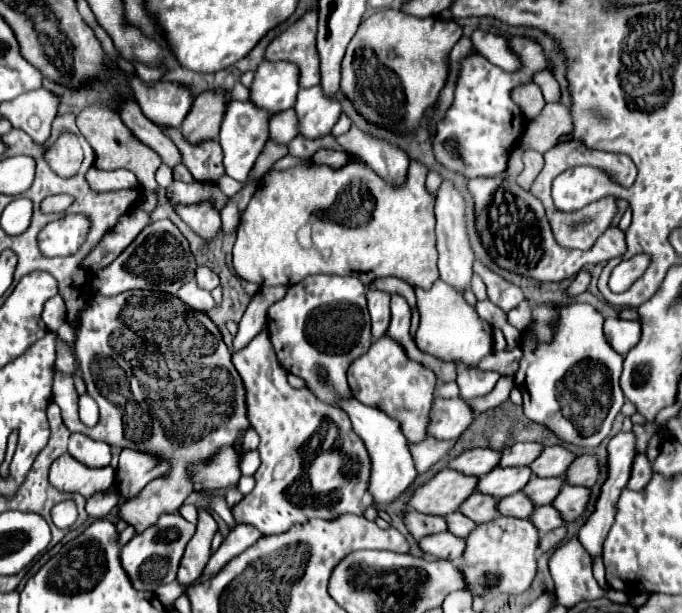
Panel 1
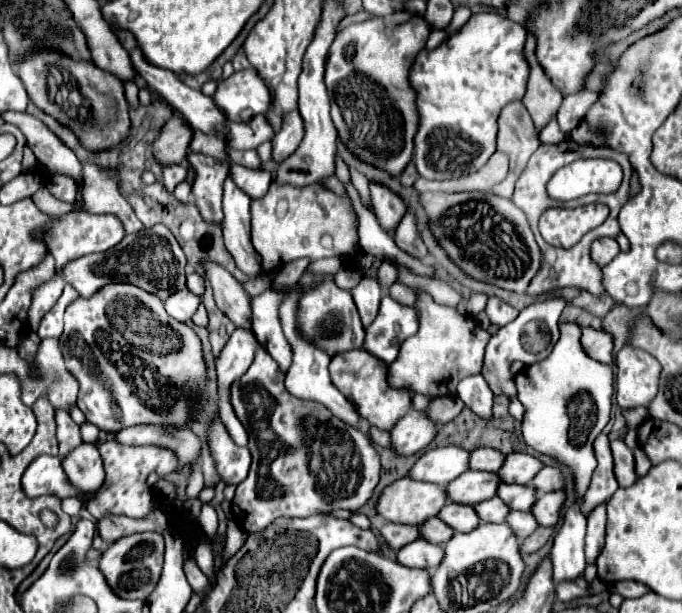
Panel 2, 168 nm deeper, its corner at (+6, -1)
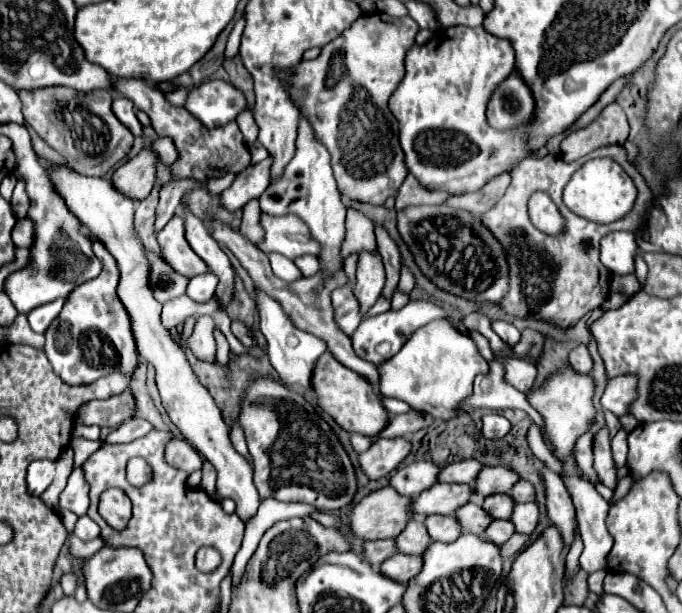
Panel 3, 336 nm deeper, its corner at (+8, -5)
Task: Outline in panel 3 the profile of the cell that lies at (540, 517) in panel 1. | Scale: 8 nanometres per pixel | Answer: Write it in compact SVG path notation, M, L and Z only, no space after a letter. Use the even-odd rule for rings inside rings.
M492 521L488 531L484 531L484 539L492 541L496 545L506 543L512 535L514 535L514 527L510 521Z

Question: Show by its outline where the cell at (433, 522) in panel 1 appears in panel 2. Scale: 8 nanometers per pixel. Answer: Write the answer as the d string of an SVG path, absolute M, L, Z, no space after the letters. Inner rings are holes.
M386 523L386 525L380 529L380 533L382 533L384 539L388 541L388 545L398 551L398 549L402 549L404 545L408 545L408 543L412 543L412 541L416 541L416 539L420 537L420 535L418 535L418 527L420 527L420 525L410 527L410 525L400 525L400 523Z

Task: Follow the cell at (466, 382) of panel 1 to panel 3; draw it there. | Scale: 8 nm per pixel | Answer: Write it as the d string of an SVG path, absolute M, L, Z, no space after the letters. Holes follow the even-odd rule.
M498 413L484 415L482 423L484 423L482 435L486 439L502 439L502 435L508 435L508 431L512 429L512 425L508 423L508 419L502 417L502 415L498 415Z

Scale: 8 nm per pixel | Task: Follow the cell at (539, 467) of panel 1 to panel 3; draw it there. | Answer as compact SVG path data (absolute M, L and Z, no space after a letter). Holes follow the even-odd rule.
M482 467L472 489L474 489L474 495L488 497L496 493L510 493L516 481L518 481L518 475L508 467Z

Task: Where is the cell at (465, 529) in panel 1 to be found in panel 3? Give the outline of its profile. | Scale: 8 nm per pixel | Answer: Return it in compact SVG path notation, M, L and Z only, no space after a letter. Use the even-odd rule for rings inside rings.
M408 521L408 527L396 537L396 551L404 555L422 555L426 547L430 545L430 535L426 533L424 523L420 521Z

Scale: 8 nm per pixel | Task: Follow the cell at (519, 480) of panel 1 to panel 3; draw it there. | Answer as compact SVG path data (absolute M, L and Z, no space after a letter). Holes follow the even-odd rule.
M434 483L428 491L412 497L410 511L420 517L428 515L452 515L458 507L470 501L470 485Z

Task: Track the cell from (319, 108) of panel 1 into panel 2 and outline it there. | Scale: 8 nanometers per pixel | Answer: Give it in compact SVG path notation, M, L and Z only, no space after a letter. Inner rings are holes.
M298 109L286 113L282 117L282 127L272 139L274 147L274 161L284 161L286 157L292 155L292 151L298 149L298 143L302 141L304 127L302 127L302 117L298 115Z

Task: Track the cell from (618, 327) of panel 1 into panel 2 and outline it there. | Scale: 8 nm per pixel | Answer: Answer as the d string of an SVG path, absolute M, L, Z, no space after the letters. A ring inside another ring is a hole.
M584 327L582 329L582 347L584 351L602 363L612 363L614 359L614 337L604 329Z

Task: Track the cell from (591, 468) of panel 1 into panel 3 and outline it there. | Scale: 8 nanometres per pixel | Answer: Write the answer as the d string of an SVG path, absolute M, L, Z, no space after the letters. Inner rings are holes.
M518 481L512 491L510 491L512 501L524 503L524 501L534 501L534 487L528 481Z

